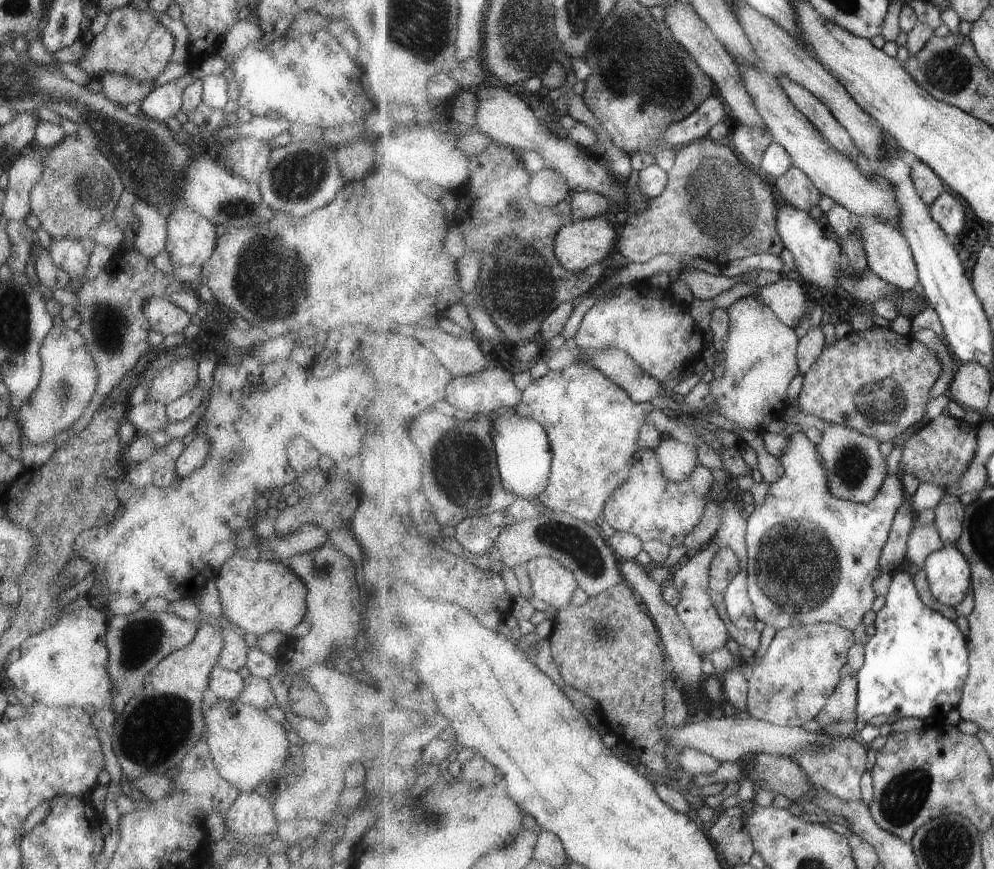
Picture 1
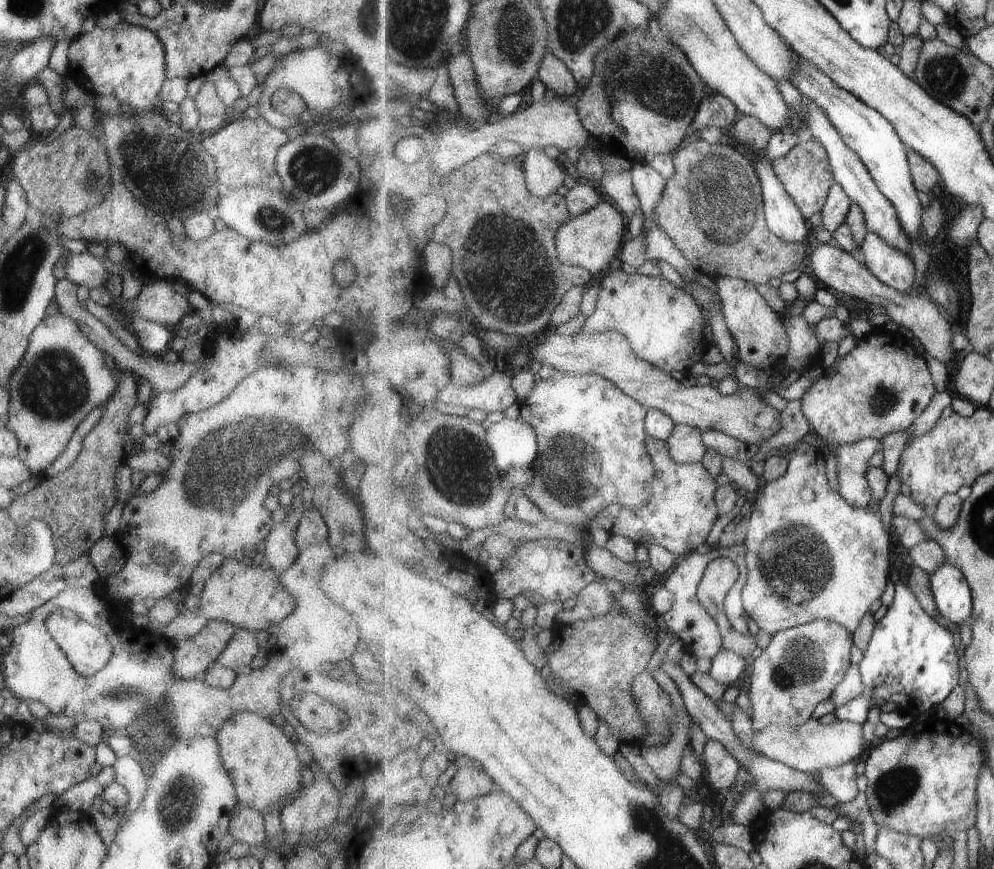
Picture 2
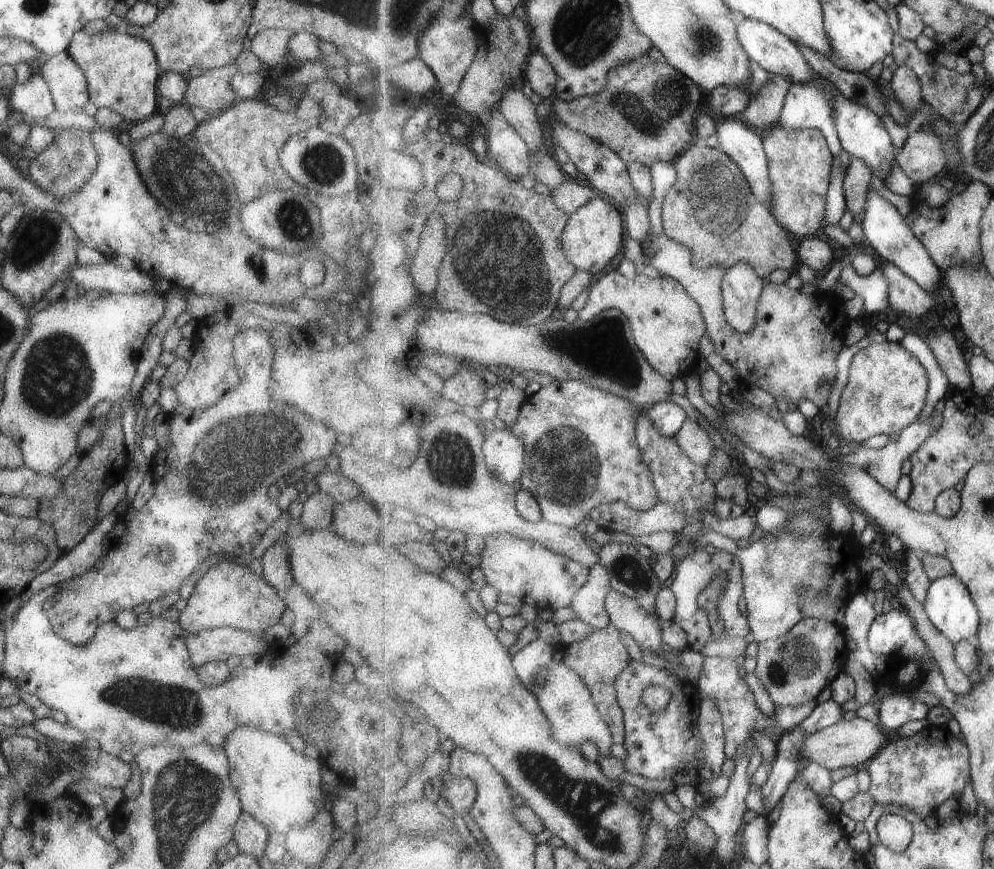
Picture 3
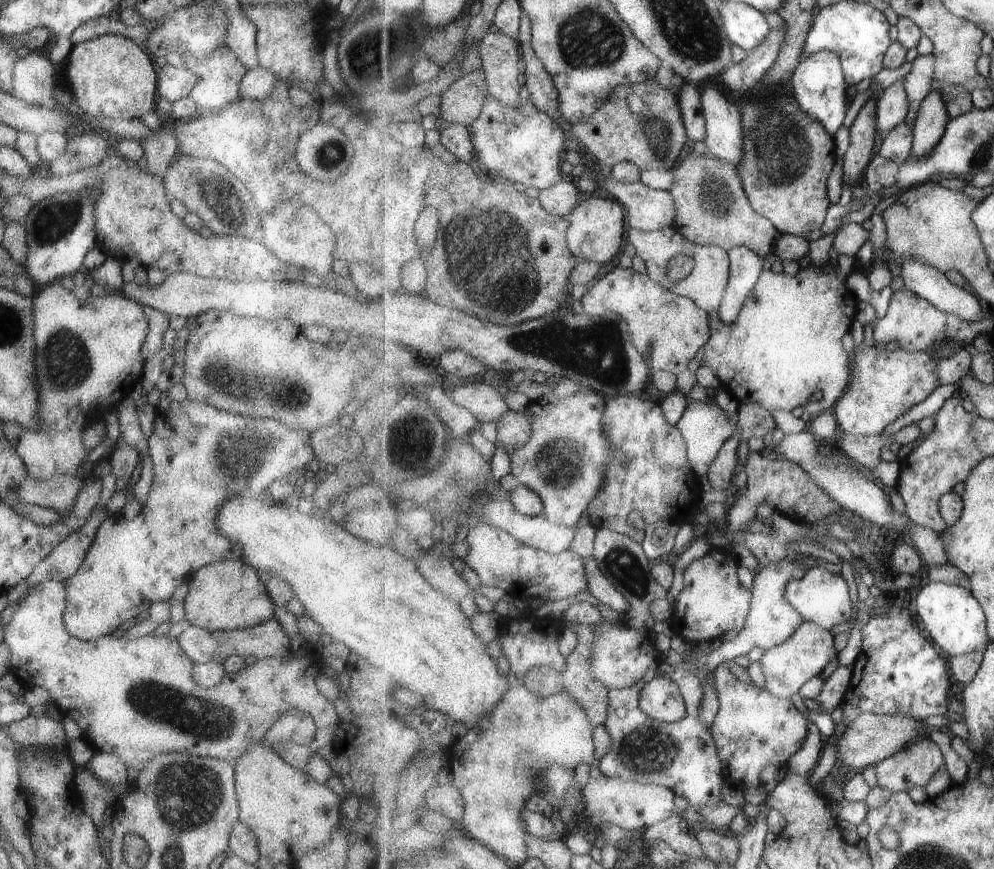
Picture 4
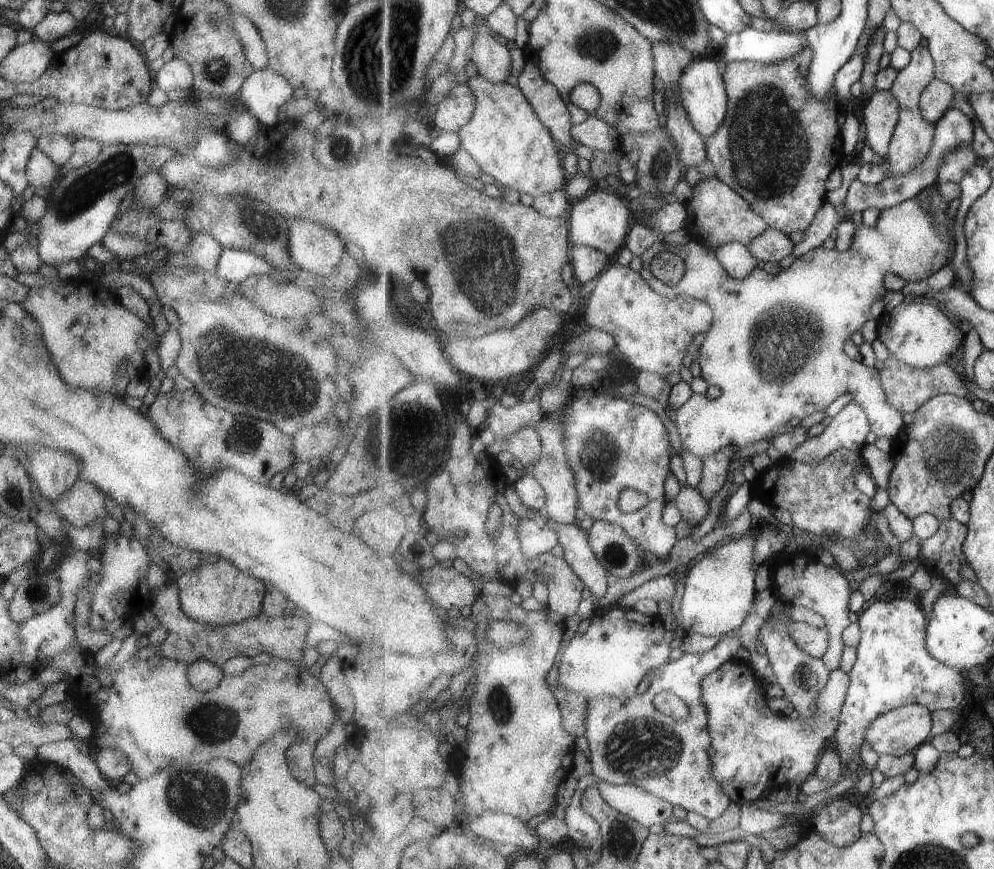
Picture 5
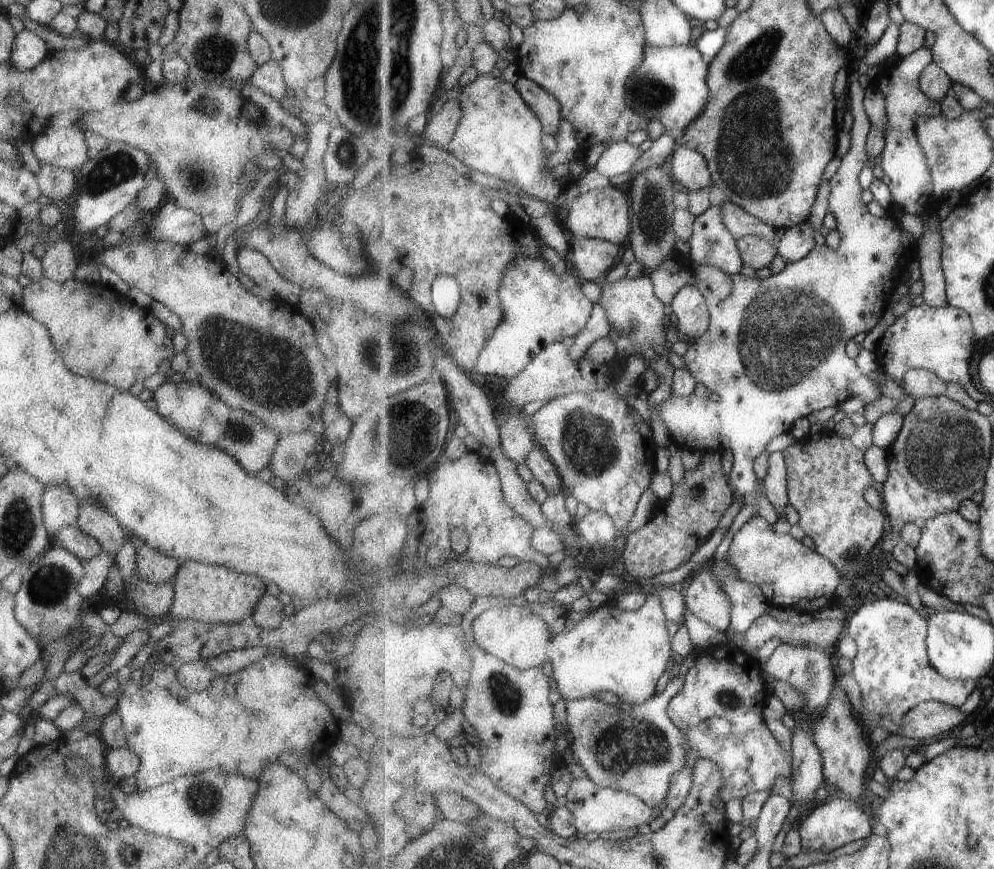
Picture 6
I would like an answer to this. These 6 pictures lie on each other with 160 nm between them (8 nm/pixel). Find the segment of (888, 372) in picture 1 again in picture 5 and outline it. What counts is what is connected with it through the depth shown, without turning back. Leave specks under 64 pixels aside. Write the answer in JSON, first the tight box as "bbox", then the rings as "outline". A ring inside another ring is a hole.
{"bbox":[786,355,970,463],"outline":[[[893,355],[885,359],[883,363],[884,367],[880,372],[883,388],[889,402],[903,414],[907,414],[907,412],[914,414],[928,400],[939,395],[957,395],[961,398],[970,398],[965,377],[959,376],[951,366],[945,363],[933,368],[920,369],[897,360]],[[851,400],[828,424],[828,427],[815,437],[809,437],[803,441],[798,447],[795,447],[786,455],[789,459],[811,463],[813,461],[822,461],[828,457],[833,451],[846,448],[847,450],[858,452],[861,454],[866,446],[868,434],[872,433],[871,419],[864,411],[864,408]]]}

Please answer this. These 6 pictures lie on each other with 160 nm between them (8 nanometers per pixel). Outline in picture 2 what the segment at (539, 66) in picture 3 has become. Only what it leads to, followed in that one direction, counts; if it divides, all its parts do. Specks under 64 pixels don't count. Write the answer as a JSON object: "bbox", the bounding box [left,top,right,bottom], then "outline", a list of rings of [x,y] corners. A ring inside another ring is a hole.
{"bbox":[538,52,578,98],"outline":[[[548,52],[545,60],[541,62],[538,78],[547,89],[547,93],[567,98],[576,95],[578,90],[577,80],[567,64],[557,58],[553,52]]]}

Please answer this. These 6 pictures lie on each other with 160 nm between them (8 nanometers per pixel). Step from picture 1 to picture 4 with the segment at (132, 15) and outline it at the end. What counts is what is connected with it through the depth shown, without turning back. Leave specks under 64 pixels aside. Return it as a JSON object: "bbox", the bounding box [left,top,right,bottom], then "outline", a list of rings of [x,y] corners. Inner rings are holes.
{"bbox":[62,34,157,119],"outline":[[[102,34],[71,46],[62,66],[64,90],[70,94],[74,109],[91,116],[107,116],[107,118],[139,119],[139,116],[151,112],[157,102],[156,74],[153,71],[153,59],[145,51],[138,40],[131,40],[116,34]]]}

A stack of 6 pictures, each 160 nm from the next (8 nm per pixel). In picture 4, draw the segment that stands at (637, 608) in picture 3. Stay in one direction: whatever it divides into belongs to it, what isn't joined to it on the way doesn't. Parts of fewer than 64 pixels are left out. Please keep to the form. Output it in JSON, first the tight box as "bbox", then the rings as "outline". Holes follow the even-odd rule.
{"bbox":[583,557,630,620],"outline":[[[583,557],[586,575],[588,578],[588,592],[593,595],[599,603],[607,604],[615,609],[626,620],[630,602],[619,592],[614,584],[602,573],[600,564],[593,557]]]}

